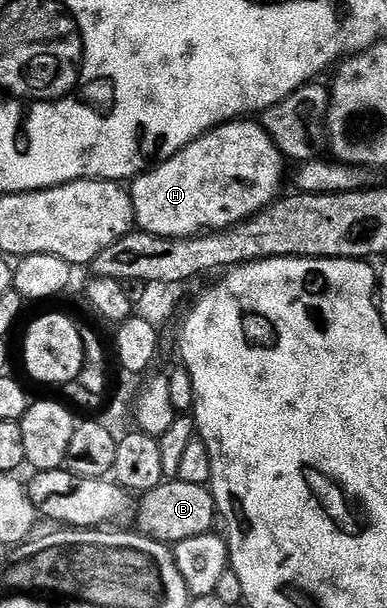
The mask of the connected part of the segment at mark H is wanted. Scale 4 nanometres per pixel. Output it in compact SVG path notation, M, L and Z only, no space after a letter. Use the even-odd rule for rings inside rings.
M256 120L226 121L208 133L200 134L178 153L181 157L201 153L205 159L197 161L197 165L189 165L189 161L185 161L185 165L177 165L177 154L171 155L132 178L133 216L141 213L141 220L135 225L142 233L153 229L151 235L156 237L162 237L164 233L195 237L230 229L232 225L263 212L278 200L282 192L287 158Z

